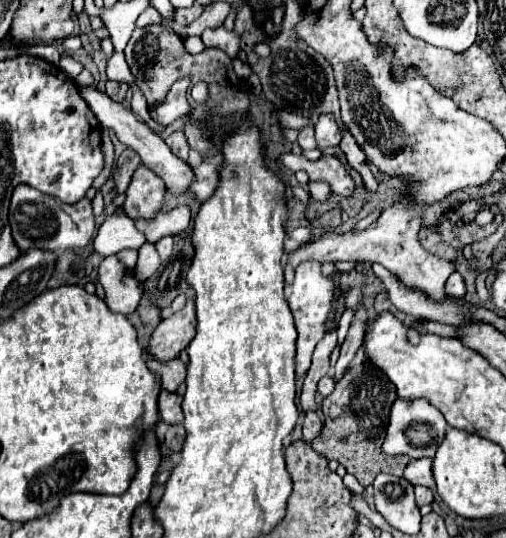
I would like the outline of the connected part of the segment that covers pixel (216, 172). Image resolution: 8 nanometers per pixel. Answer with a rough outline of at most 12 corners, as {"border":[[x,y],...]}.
{"border":[[204,161],[192,183],[194,199],[206,201],[216,191],[220,167]]}

